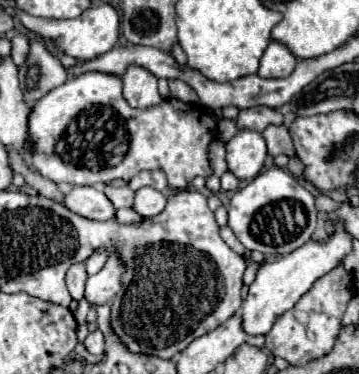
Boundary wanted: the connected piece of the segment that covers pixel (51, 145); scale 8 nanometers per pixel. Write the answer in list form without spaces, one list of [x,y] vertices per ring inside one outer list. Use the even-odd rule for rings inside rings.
[[[85,72],[69,78],[65,84],[53,88],[47,96],[35,102],[29,116],[29,134],[33,142],[33,168],[57,184],[69,182],[77,186],[97,186],[115,178],[131,180],[141,170],[163,170],[169,180],[169,188],[177,192],[187,190],[195,176],[207,178],[213,174],[209,166],[209,144],[217,140],[217,122],[205,108],[185,104],[179,98],[165,98],[143,110],[131,108],[127,100],[123,100],[123,82],[119,76]]]

